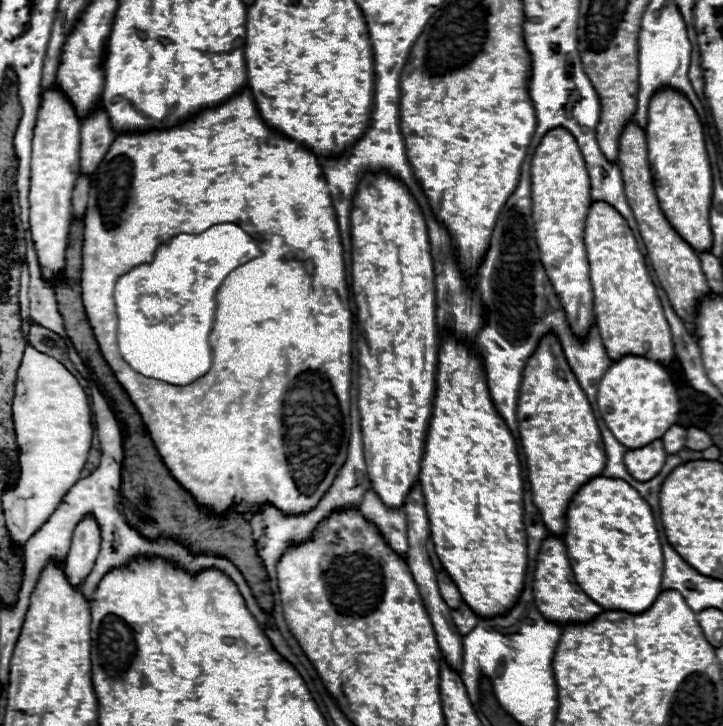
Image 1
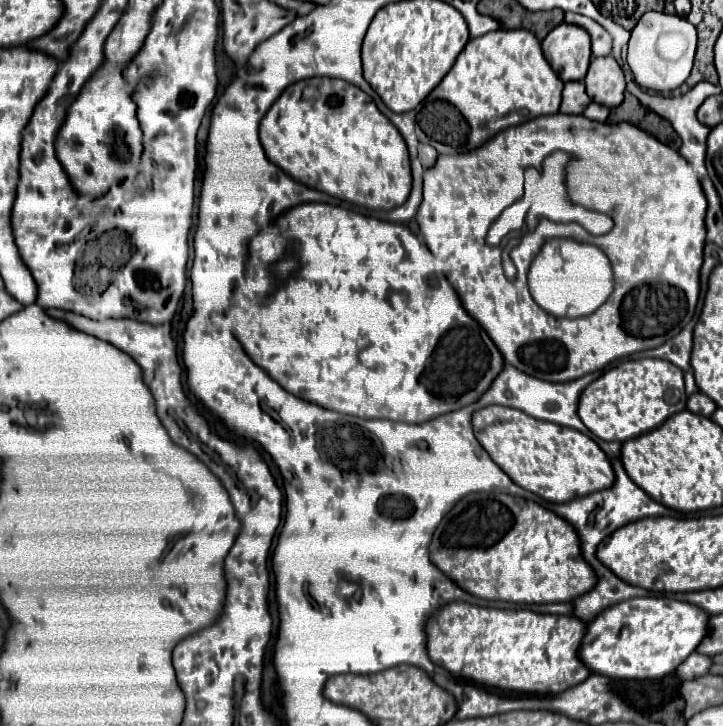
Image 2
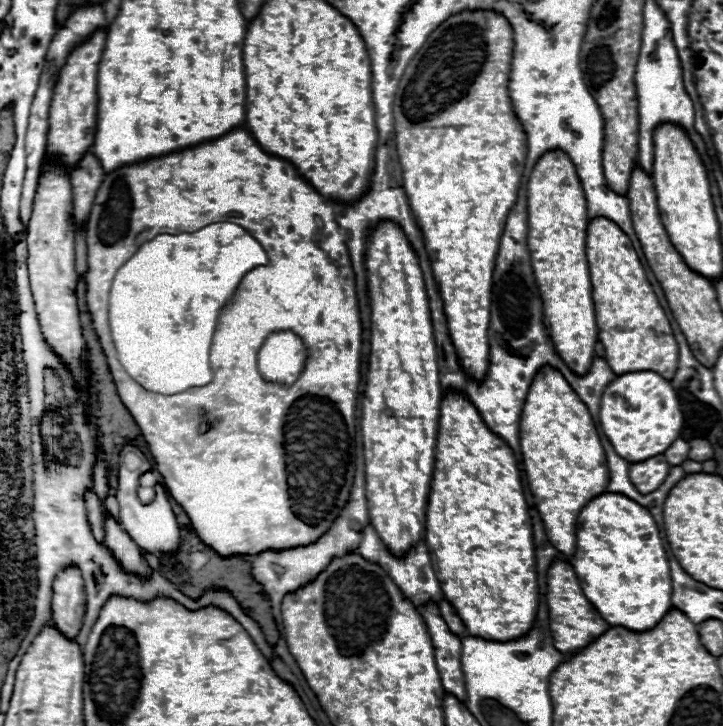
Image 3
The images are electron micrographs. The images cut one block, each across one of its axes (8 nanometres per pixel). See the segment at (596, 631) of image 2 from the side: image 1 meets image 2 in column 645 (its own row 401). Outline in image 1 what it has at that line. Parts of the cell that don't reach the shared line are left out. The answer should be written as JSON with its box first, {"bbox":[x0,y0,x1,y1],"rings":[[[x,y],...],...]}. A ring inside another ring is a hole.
{"bbox":[598,356,680,450],"rings":[[[624,356],[622,360],[612,362],[598,384],[598,410],[616,440],[632,450],[644,448],[644,444],[650,444],[652,440],[660,440],[668,428],[676,424],[680,400],[672,378],[662,364],[642,356]]]}

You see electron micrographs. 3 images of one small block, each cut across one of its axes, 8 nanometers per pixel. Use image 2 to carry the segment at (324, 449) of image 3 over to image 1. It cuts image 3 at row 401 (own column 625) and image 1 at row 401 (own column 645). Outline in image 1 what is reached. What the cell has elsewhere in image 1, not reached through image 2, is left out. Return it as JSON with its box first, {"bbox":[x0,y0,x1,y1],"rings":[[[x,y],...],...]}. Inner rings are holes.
{"bbox":[82,88,352,516],"rings":[[[250,88],[242,90],[236,98],[230,98],[226,104],[214,110],[206,110],[196,120],[186,122],[182,126],[176,126],[172,130],[162,132],[148,132],[148,134],[120,134],[112,142],[110,150],[106,152],[104,160],[100,162],[100,168],[94,172],[94,182],[90,182],[90,198],[88,198],[88,212],[84,218],[84,248],[82,248],[82,300],[84,308],[90,320],[90,326],[94,330],[94,336],[98,340],[100,352],[106,358],[108,366],[112,368],[116,380],[130,396],[130,402],[136,406],[140,418],[144,420],[144,426],[148,428],[148,434],[152,436],[152,442],[162,456],[162,462],[170,470],[170,474],[178,480],[178,484],[190,492],[194,502],[200,508],[212,510],[218,516],[226,516],[226,512],[232,506],[242,506],[250,512],[258,512],[262,504],[272,504],[280,508],[280,512],[298,516],[300,512],[308,512],[316,508],[318,500],[328,492],[332,486],[332,480],[336,478],[336,472],[346,462],[346,448],[348,448],[348,424],[350,424],[350,384],[352,384],[352,310],[350,310],[350,298],[348,298],[348,284],[346,284],[346,266],[344,266],[344,248],[336,224],[336,212],[330,200],[328,184],[324,180],[322,168],[316,162],[316,156],[290,142],[288,138],[276,134],[270,130],[260,114],[256,112],[256,104],[252,98]],[[220,222],[238,222],[244,232],[248,232],[262,250],[262,256],[250,260],[248,264],[236,268],[228,280],[220,286],[220,292],[216,296],[216,312],[214,312],[214,328],[210,332],[210,348],[212,348],[212,368],[208,374],[198,378],[196,382],[188,386],[170,386],[160,380],[144,378],[138,372],[134,372],[120,356],[118,344],[116,344],[116,308],[112,302],[114,284],[120,278],[120,274],[128,272],[128,268],[150,262],[156,246],[180,232],[186,234],[200,234],[206,228],[220,224]]]}

